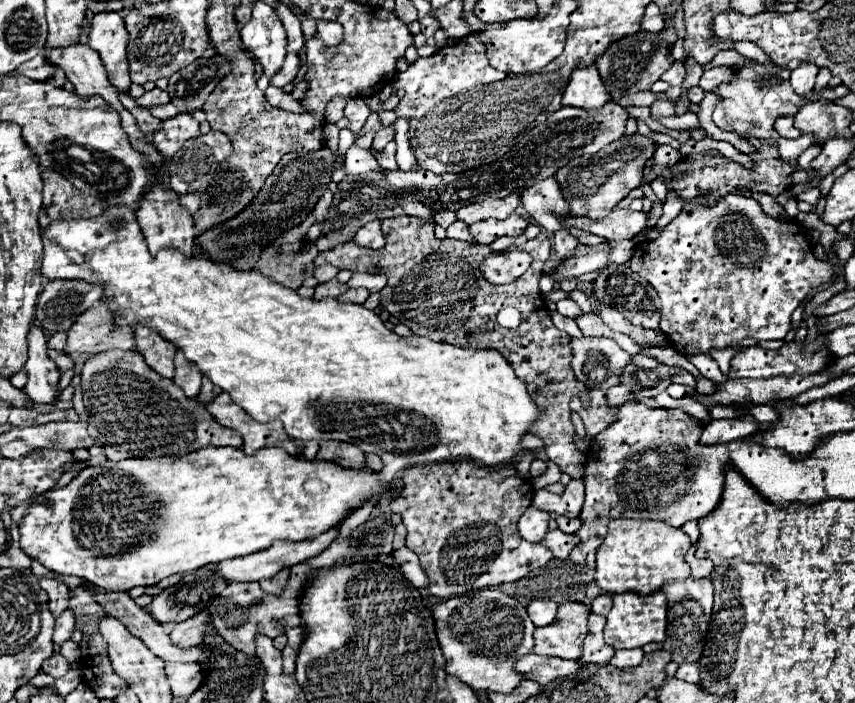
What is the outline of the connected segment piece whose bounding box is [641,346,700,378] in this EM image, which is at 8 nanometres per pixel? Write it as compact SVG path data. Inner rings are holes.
M671 346L663 349L656 347L645 348L641 351L641 354L656 358L658 361L663 362L668 366L681 367L690 372L695 378L700 375L697 368Z

